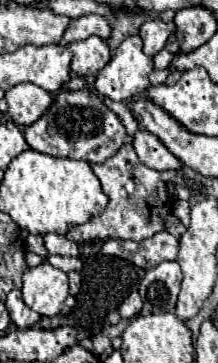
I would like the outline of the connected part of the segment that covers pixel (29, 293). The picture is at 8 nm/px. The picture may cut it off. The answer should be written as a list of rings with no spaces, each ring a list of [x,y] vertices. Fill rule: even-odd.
[[[49,262],[29,268],[23,276],[23,302],[41,316],[55,316],[61,312],[69,296],[67,274]]]

